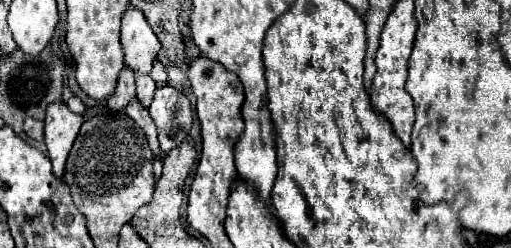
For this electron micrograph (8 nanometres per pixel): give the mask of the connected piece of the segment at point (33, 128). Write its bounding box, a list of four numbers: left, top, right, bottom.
[24,118,44,140]

